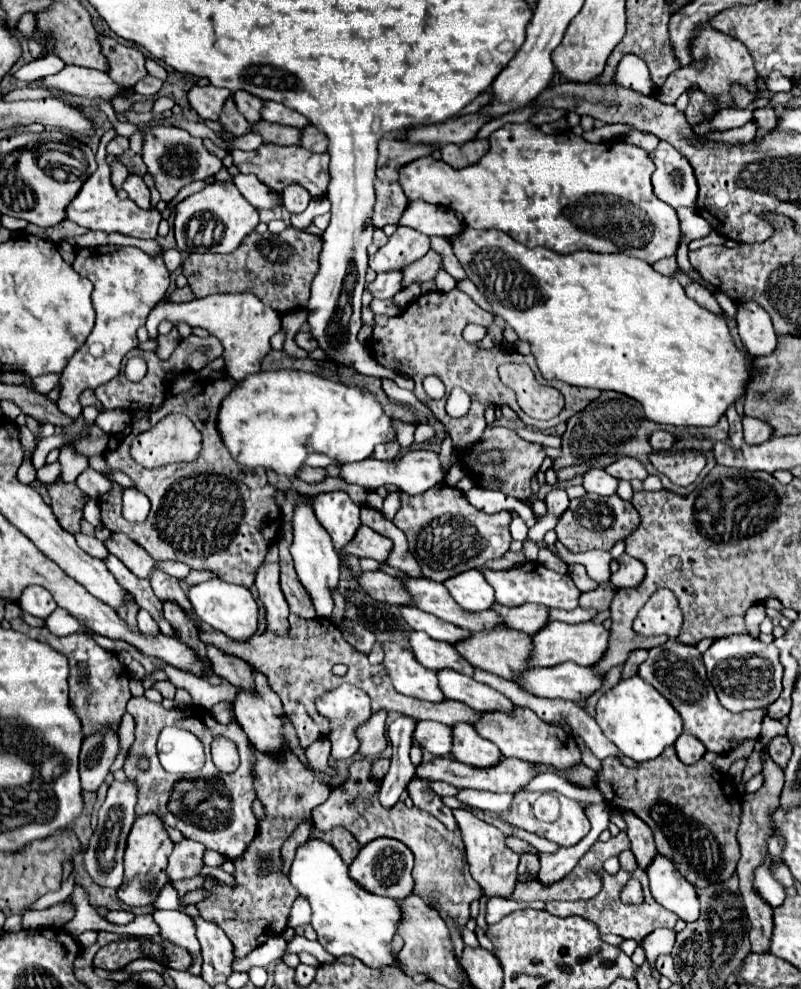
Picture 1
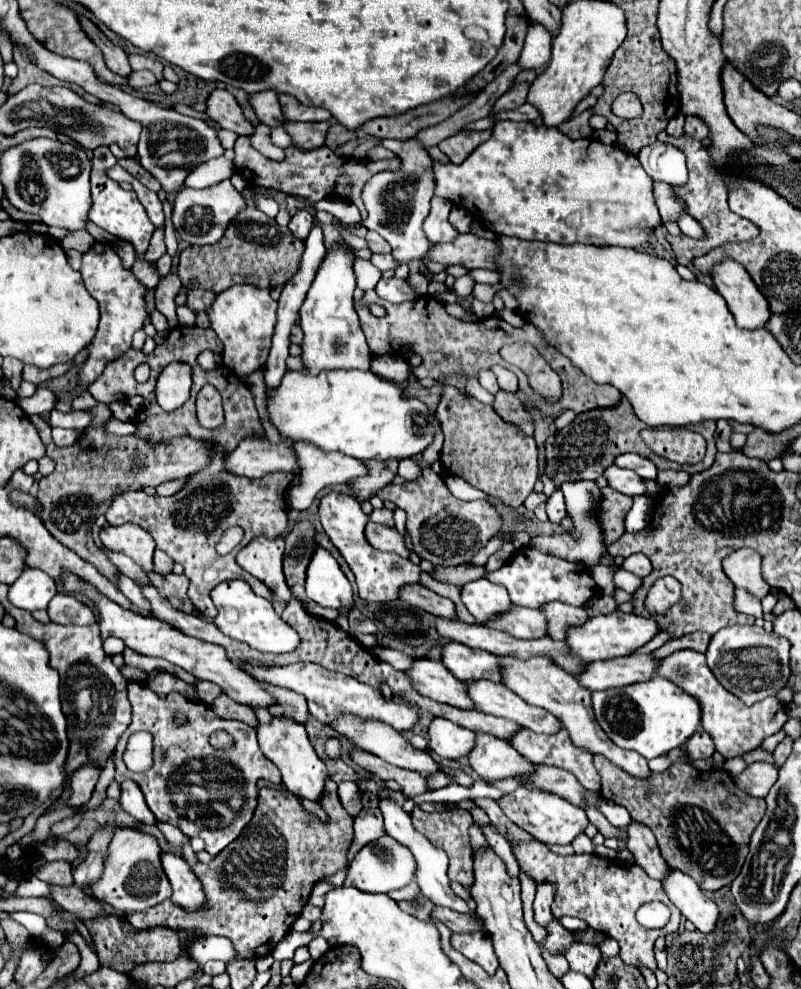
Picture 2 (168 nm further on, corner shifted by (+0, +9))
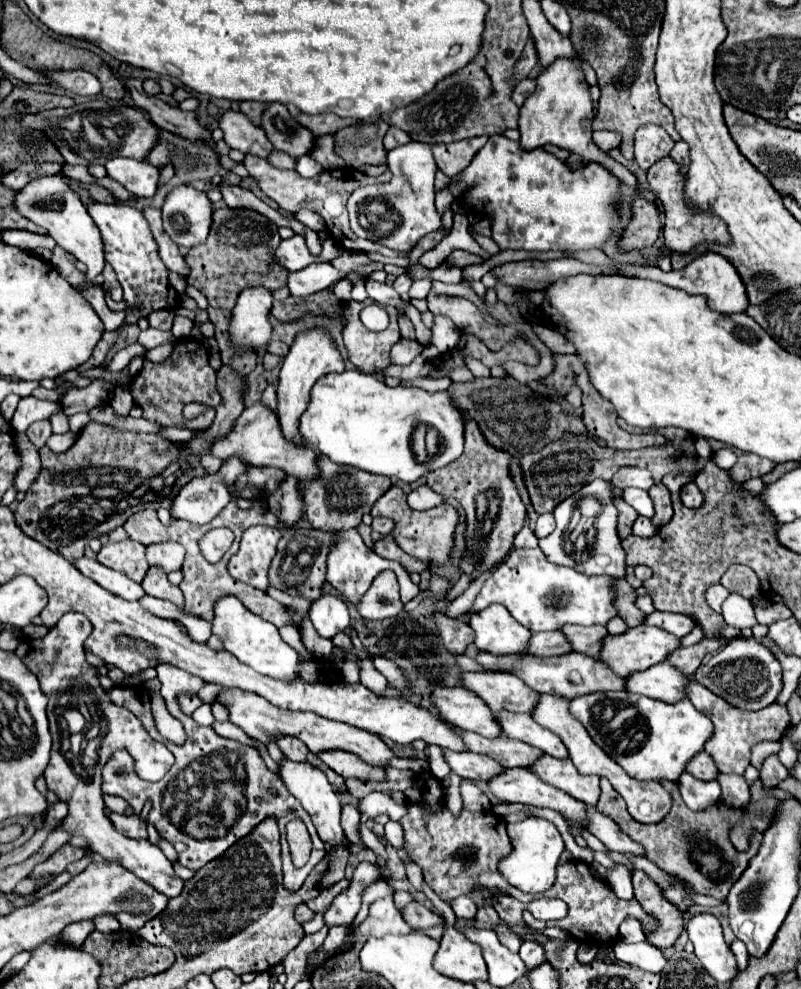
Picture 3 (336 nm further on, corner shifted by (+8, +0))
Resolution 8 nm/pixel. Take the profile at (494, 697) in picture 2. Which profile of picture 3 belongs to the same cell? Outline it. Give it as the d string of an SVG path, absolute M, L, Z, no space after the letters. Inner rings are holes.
M499 712L495 716L501 722L505 736L513 740L521 740L529 746L535 746L547 752L549 756L569 758L569 752L565 744L561 742L561 738L553 734L551 730L545 730L543 726L539 726L531 716L519 716L519 714L509 714L509 712Z

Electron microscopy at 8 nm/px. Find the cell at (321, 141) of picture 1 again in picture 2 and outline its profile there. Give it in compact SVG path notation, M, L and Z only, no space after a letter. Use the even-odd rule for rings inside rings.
M335 123L335 125L331 125L331 127L329 127L329 131L327 131L325 145L327 145L329 149L335 149L337 145L341 145L341 143L345 143L345 141L353 139L353 137L357 137L357 133L351 133L351 131L347 131L343 125Z

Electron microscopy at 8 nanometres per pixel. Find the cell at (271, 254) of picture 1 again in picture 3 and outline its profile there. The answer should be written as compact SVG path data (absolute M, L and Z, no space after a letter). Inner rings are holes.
M249 208L215 210L209 238L203 244L193 246L187 254L187 262L191 264L187 282L207 296L209 306L223 310L231 310L239 292L247 286L265 286L271 290L283 288L289 272L271 258L281 242L277 230L279 228L271 220Z

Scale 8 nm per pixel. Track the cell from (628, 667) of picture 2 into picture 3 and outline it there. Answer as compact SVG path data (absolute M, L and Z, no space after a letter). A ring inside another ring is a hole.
M669 662L655 664L655 668L647 668L647 672L635 672L627 678L627 690L637 692L641 696L649 696L661 700L665 704L677 704L687 698L687 684L693 676L683 674Z

